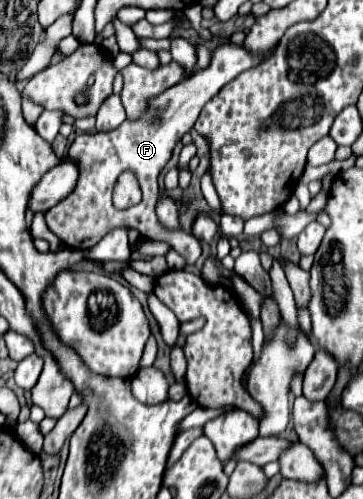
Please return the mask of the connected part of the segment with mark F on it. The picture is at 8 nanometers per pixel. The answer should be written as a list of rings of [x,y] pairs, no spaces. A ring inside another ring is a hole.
[[[223,43],[213,51],[213,61],[209,69],[197,71],[191,77],[183,79],[181,83],[169,87],[159,97],[151,99],[149,111],[139,121],[125,121],[121,127],[107,131],[107,133],[83,133],[75,138],[68,150],[68,156],[77,164],[79,179],[75,191],[65,197],[59,205],[45,213],[47,227],[71,249],[89,251],[97,245],[111,229],[129,227],[137,229],[143,239],[163,241],[169,243],[179,255],[187,259],[187,265],[193,265],[201,257],[201,243],[181,229],[163,229],[155,215],[155,203],[159,197],[159,183],[157,177],[171,159],[173,147],[181,139],[183,133],[191,131],[197,115],[201,113],[203,105],[219,93],[223,85],[235,79],[239,73],[259,65],[267,55],[249,55],[245,47]],[[133,169],[139,171],[139,183],[143,189],[143,201],[129,207],[127,211],[119,211],[113,207],[111,191],[117,177],[125,171]]]

